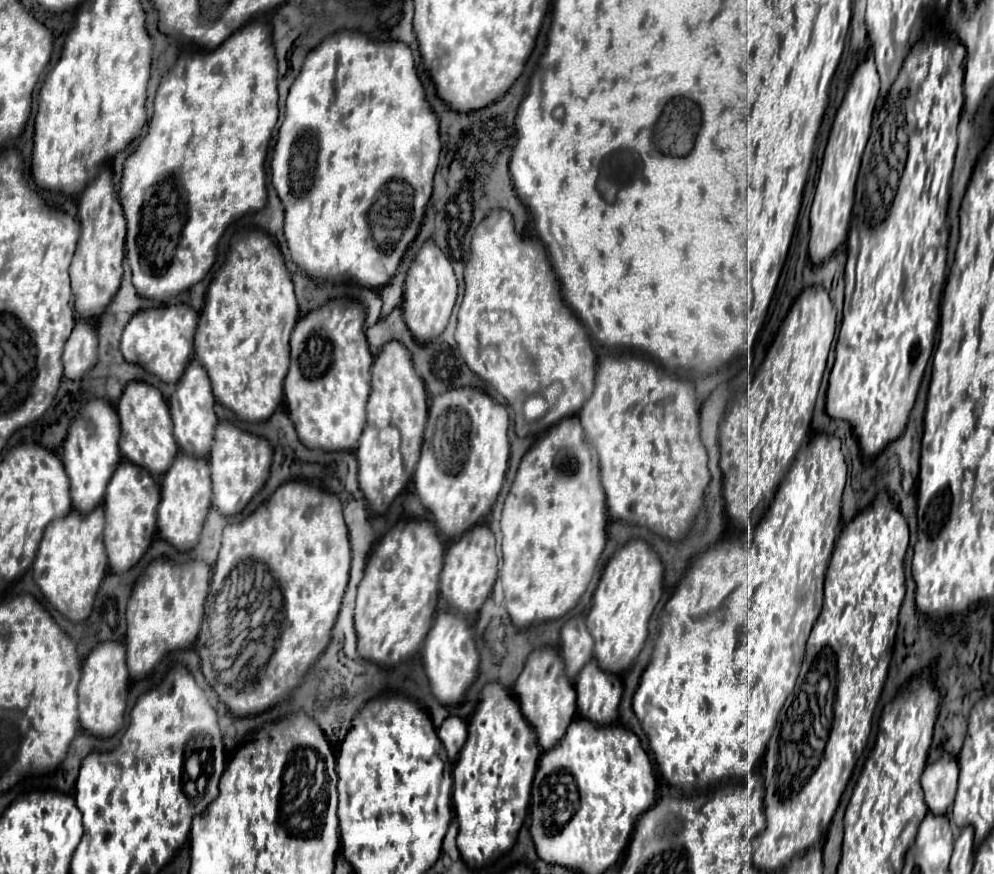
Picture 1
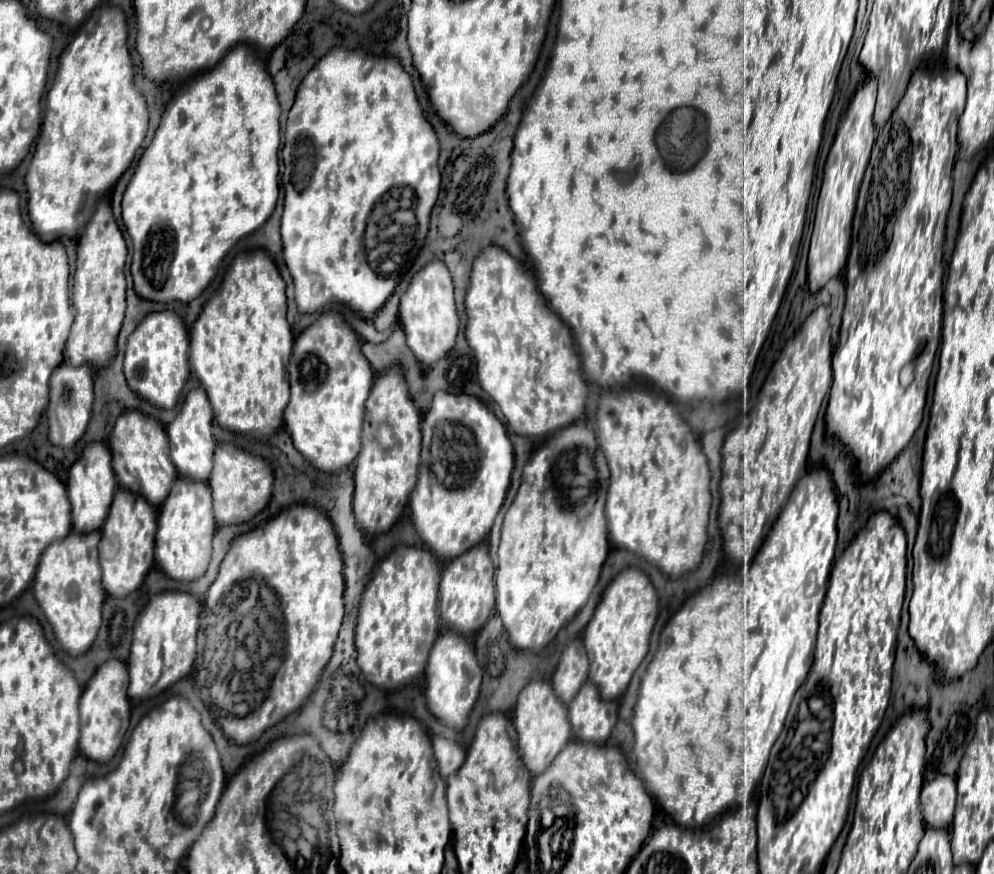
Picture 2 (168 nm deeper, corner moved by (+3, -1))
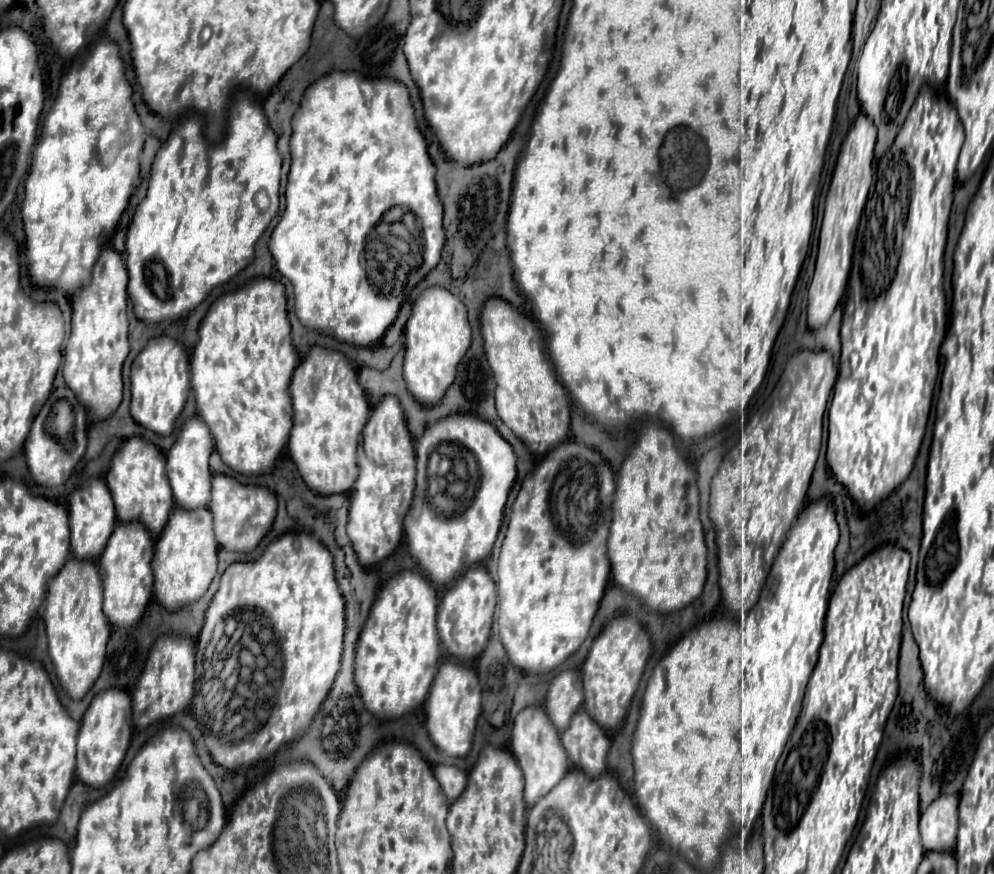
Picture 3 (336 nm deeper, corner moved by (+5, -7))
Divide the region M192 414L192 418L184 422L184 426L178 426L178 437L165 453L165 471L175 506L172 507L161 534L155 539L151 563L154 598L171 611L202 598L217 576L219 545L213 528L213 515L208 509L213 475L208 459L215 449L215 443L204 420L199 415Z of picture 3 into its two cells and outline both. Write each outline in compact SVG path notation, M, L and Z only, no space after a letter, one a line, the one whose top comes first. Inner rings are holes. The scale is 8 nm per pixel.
M192 413L192 418L184 422L184 426L178 426L178 437L172 443L172 447L165 453L165 471L168 476L169 487L172 488L175 505L187 508L208 507L211 498L210 453L215 449L212 433L199 415Z
M177 505L172 507L167 524L155 539L155 552L151 563L153 595L159 604L174 611L202 598L213 578L217 576L218 549L213 515L208 507L191 510Z

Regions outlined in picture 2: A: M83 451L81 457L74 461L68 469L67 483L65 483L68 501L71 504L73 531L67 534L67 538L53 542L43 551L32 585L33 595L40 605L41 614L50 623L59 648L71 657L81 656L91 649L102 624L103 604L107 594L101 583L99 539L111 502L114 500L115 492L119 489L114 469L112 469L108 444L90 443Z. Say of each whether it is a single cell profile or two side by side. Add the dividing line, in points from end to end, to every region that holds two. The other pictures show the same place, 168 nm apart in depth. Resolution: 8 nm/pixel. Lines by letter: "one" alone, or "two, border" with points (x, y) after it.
A: two, border (72, 531), (80, 533), (100, 531)

